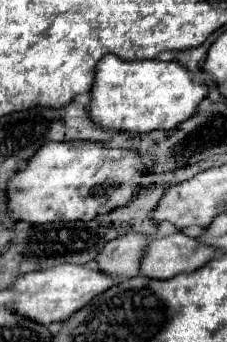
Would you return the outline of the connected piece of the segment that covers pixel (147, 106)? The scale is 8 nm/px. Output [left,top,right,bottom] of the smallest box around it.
[89,55,209,133]

